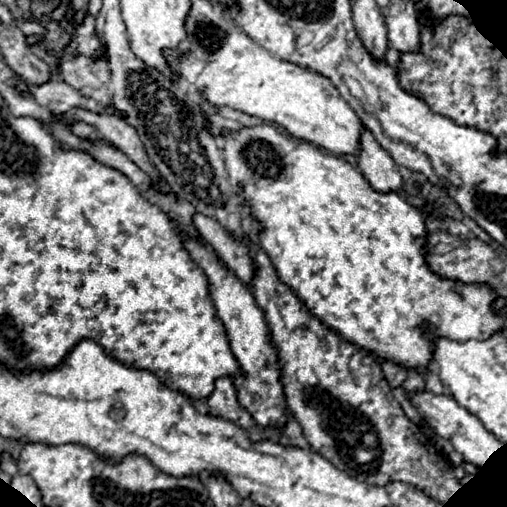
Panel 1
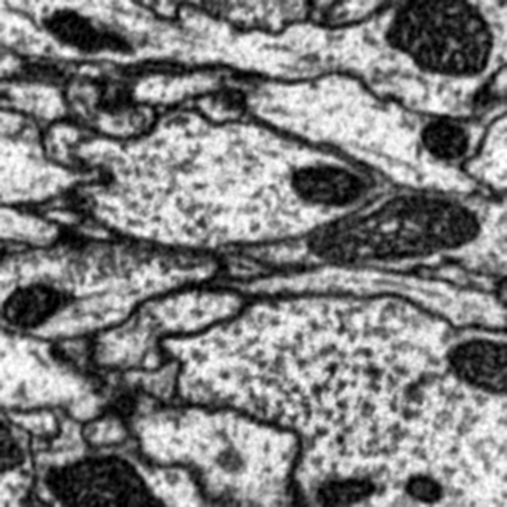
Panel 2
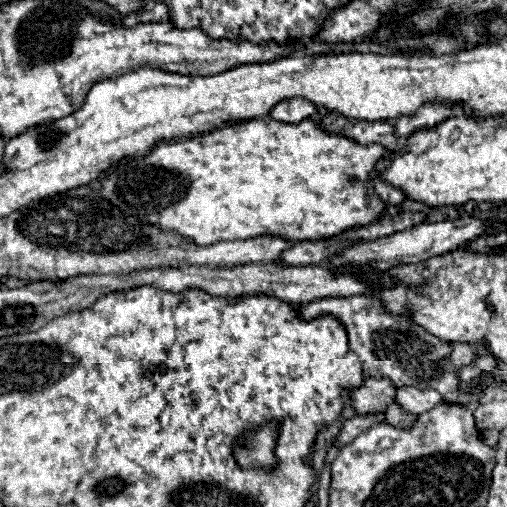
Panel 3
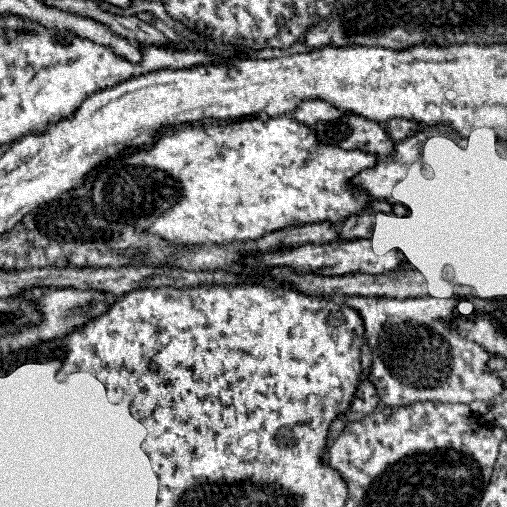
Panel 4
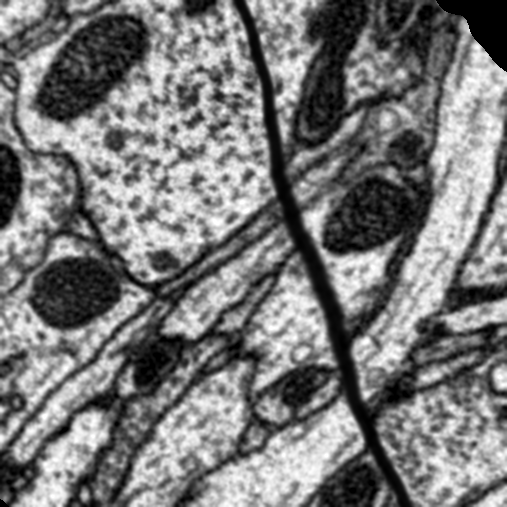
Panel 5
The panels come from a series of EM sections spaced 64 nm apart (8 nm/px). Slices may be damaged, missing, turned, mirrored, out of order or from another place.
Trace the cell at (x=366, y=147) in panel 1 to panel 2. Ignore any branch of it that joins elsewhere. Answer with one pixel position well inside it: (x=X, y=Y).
(x=213, y=107)

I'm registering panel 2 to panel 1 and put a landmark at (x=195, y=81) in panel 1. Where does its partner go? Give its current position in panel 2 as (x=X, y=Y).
(x=419, y=180)

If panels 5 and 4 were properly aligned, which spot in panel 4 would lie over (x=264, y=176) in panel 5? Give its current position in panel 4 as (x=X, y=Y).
(x=210, y=311)

